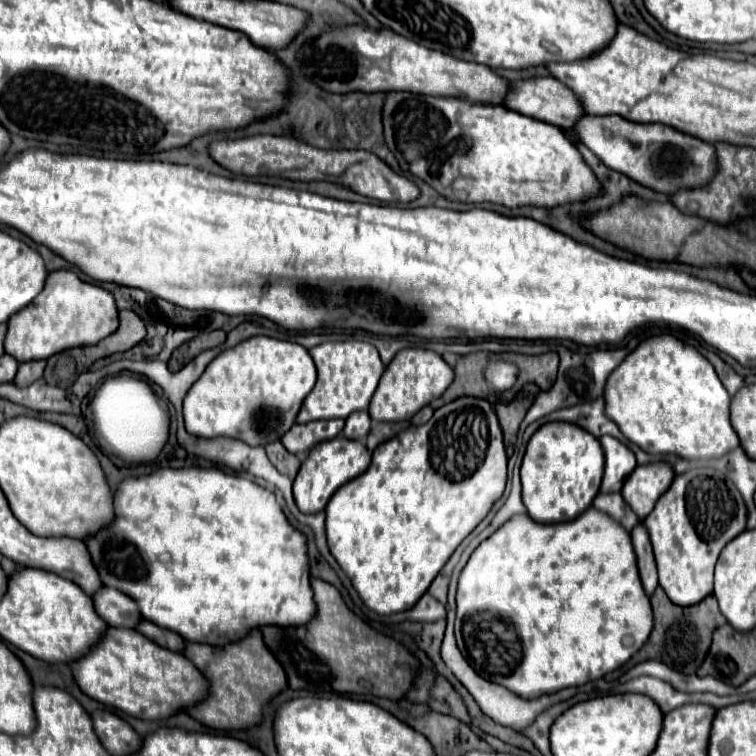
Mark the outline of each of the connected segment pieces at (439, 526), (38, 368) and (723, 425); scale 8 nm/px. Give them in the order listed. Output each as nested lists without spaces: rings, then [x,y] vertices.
[[[459,397],[459,399],[443,405],[441,409],[437,409],[425,425],[409,427],[407,431],[401,431],[397,437],[381,443],[373,451],[373,461],[371,461],[369,469],[365,473],[361,473],[359,477],[355,477],[355,481],[347,481],[347,485],[341,485],[337,489],[335,497],[331,497],[331,501],[327,503],[327,509],[325,509],[325,513],[327,513],[325,529],[327,529],[329,551],[337,559],[337,563],[341,565],[345,575],[351,579],[351,585],[355,587],[355,591],[359,593],[359,597],[367,605],[367,609],[371,609],[379,615],[393,615],[399,611],[407,611],[429,589],[431,581],[437,577],[441,567],[449,561],[449,557],[459,547],[459,543],[485,519],[485,515],[491,511],[493,503],[503,495],[505,481],[507,481],[507,455],[505,455],[505,445],[503,445],[503,433],[501,433],[497,415],[493,411],[493,405],[485,399]]]
[[[27,361],[27,363],[21,363],[19,365],[19,371],[17,371],[17,377],[15,377],[15,385],[31,385],[33,381],[41,379],[43,377],[43,371],[45,371],[45,365],[47,361]]]
[[[657,335],[657,337],[651,337],[651,339],[645,339],[631,355],[625,357],[625,361],[611,373],[611,377],[607,379],[607,385],[605,385],[605,413],[607,417],[611,417],[619,429],[623,429],[623,435],[627,439],[631,439],[633,443],[637,443],[645,453],[651,453],[651,455],[677,455],[677,457],[683,457],[683,459],[719,459],[723,455],[727,455],[731,449],[737,449],[739,447],[739,437],[737,433],[733,431],[731,427],[731,421],[729,421],[729,405],[731,405],[731,397],[727,393],[727,389],[721,385],[713,365],[689,343],[683,343],[681,339],[673,337],[673,335]]]

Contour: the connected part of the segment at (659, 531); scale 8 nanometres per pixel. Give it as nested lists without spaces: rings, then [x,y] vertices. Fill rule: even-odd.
[[[695,467],[675,477],[671,489],[659,497],[655,509],[643,521],[653,545],[659,585],[675,605],[689,607],[711,595],[715,561],[721,549],[745,531],[745,523],[745,503],[721,471]]]

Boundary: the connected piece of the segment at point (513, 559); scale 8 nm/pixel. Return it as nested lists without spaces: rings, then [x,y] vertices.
[[[589,507],[583,515],[579,515],[573,521],[557,523],[557,525],[543,525],[533,521],[529,515],[511,517],[503,527],[499,527],[489,539],[485,539],[469,557],[467,565],[461,571],[459,585],[457,585],[457,619],[455,619],[455,637],[457,647],[463,653],[463,657],[469,661],[469,665],[487,681],[503,685],[511,689],[511,693],[517,693],[519,697],[535,699],[543,693],[553,693],[565,687],[573,685],[585,685],[587,681],[601,679],[603,675],[619,669],[625,665],[635,651],[647,641],[653,627],[653,615],[649,599],[643,591],[639,573],[637,573],[637,559],[631,545],[631,535],[615,523],[605,513],[599,513],[595,507]]]

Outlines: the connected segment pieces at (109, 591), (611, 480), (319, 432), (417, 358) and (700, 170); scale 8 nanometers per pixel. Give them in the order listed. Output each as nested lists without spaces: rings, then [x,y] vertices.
[[[99,587],[91,599],[97,615],[111,627],[133,629],[141,619],[135,601],[113,587]]]
[[[601,437],[601,447],[605,451],[605,475],[601,483],[603,493],[617,493],[621,491],[625,479],[637,467],[635,455],[615,437]]]
[[[341,419],[311,421],[307,425],[293,425],[293,429],[289,429],[289,433],[281,441],[289,453],[303,453],[313,449],[321,441],[337,437],[341,429],[343,429]]]
[[[403,349],[387,365],[379,387],[371,399],[369,415],[377,421],[407,421],[429,401],[437,399],[453,381],[453,369],[435,351]]]
[[[583,115],[581,119],[577,119],[577,123],[573,125],[573,131],[577,133],[577,137],[581,139],[581,143],[585,147],[589,147],[609,169],[619,171],[627,177],[631,177],[633,181],[651,187],[659,193],[675,193],[679,189],[691,189],[691,187],[699,187],[705,185],[713,173],[715,173],[715,149],[711,143],[701,141],[693,135],[687,135],[683,131],[677,131],[669,125],[661,125],[661,123],[633,123],[627,121],[623,117],[615,117],[615,115],[607,115],[607,117],[599,117],[599,115]]]

